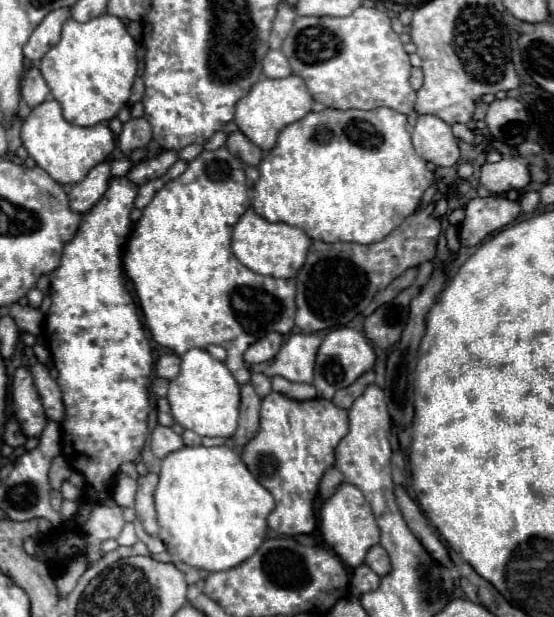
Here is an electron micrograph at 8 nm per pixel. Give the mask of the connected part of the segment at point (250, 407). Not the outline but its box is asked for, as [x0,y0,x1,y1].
[234,384,260,448]

